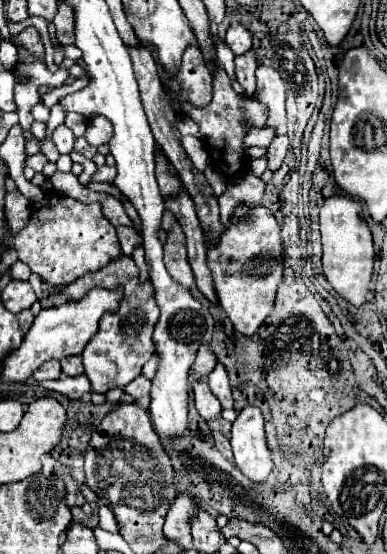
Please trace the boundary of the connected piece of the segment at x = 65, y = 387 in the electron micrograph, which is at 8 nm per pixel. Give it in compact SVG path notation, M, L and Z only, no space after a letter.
M80 375L80 377L60 377L60 379L54 379L54 381L42 381L42 383L32 383L32 385L38 385L42 389L48 389L48 391L56 391L56 393L62 393L64 397L68 399L80 399L82 393L90 391L90 383L86 379L86 375Z

